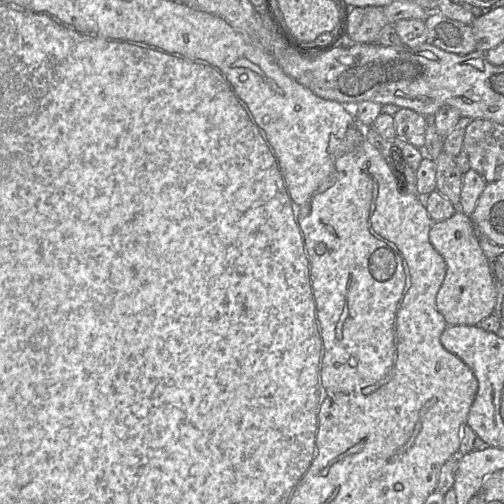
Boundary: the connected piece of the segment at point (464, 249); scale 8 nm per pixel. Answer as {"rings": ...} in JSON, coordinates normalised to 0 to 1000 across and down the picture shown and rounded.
{"rings":[[[905,419],[885,437],[859,438],[851,476],[885,520],[885,546],[865,585],[869,617],[889,645],[948,645],[960,631],[978,623],[986,577],[968,514],[952,486],[952,466],[933,429]]]}

